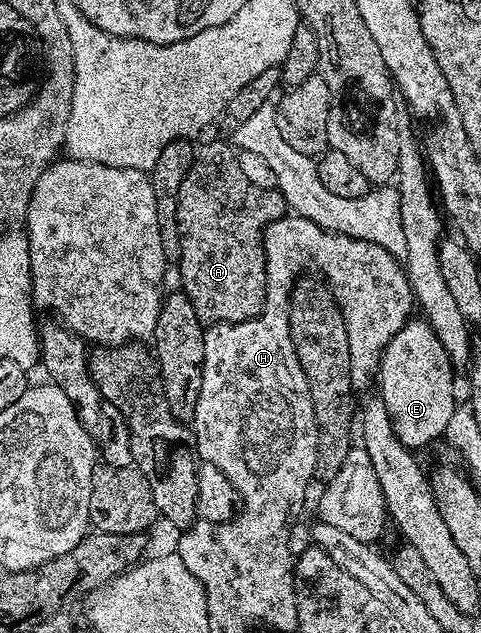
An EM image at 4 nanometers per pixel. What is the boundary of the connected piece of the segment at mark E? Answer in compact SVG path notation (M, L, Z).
M423 318L409 319L408 323L402 326L402 330L398 330L398 334L394 334L394 338L390 338L390 342L385 346L384 353L380 355L378 369L378 384L380 380L378 398L390 414L390 422L394 426L396 436L407 448L421 450L420 448L444 436L447 422L458 407L456 384L452 381L452 375L454 375L454 369L446 352L446 346L442 346L442 342L438 340L438 334Z

